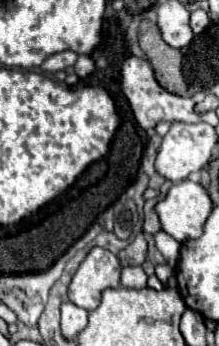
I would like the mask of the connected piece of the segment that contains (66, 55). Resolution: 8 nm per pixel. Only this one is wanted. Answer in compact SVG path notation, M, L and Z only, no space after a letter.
M58 52L58 54L52 54L52 56L48 56L44 62L42 62L42 70L46 70L46 72L58 72L58 70L64 70L64 68L68 68L68 66L74 66L74 62L76 62L76 58L78 58L78 54L76 52Z

